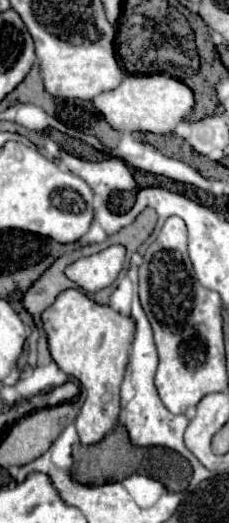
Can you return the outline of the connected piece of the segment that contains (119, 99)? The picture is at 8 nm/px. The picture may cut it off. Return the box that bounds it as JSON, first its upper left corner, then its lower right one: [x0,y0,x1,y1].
[93,73,195,135]

